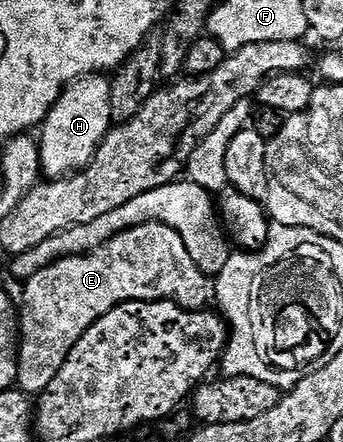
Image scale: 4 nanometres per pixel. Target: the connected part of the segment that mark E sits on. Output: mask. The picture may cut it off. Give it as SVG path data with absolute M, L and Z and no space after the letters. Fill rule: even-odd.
M150 222L142 226L128 228L110 238L93 252L81 256L64 256L53 264L47 264L38 274L23 281L24 293L18 296L18 355L16 358L16 384L25 394L39 394L54 382L62 362L74 350L78 338L119 304L129 304L131 300L171 300L185 310L200 310L210 300L210 280L190 258L186 242L166 224Z

